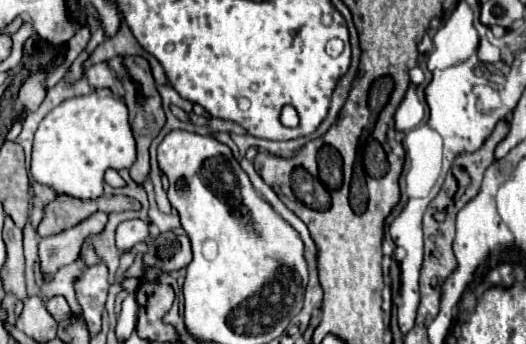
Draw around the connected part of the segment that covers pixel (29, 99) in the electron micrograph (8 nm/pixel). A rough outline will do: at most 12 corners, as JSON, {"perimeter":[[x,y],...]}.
{"perimeter":[[44,72],[32,74],[20,88],[20,102],[38,110],[46,96]]}

